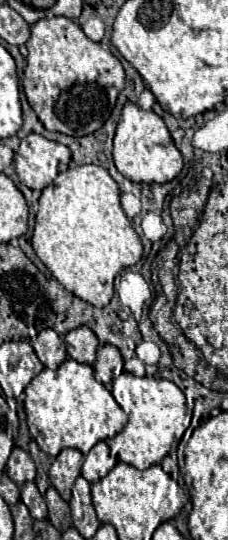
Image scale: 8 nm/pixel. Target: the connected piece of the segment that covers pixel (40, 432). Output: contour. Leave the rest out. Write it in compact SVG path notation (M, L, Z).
M65 359L55 371L43 369L24 390L24 405L31 437L51 457L57 457L67 447L87 455L95 443L115 437L127 425L127 415L113 395L95 381L93 367L75 359Z

